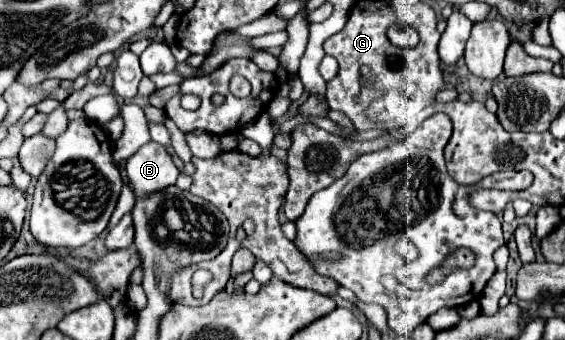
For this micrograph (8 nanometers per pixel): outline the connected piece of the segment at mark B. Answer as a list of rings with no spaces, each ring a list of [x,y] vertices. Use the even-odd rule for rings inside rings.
[[[159,143],[143,145],[133,157],[127,159],[127,177],[139,197],[163,191],[175,185],[179,169],[173,165],[167,149]]]

